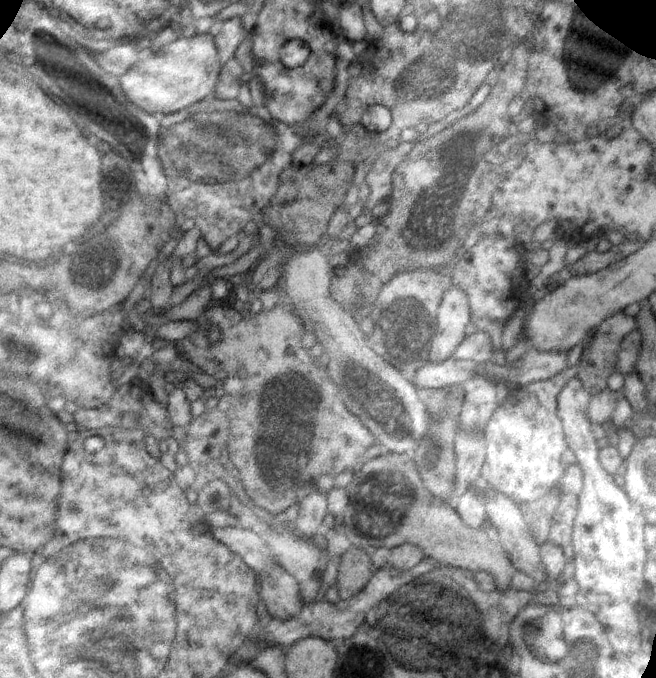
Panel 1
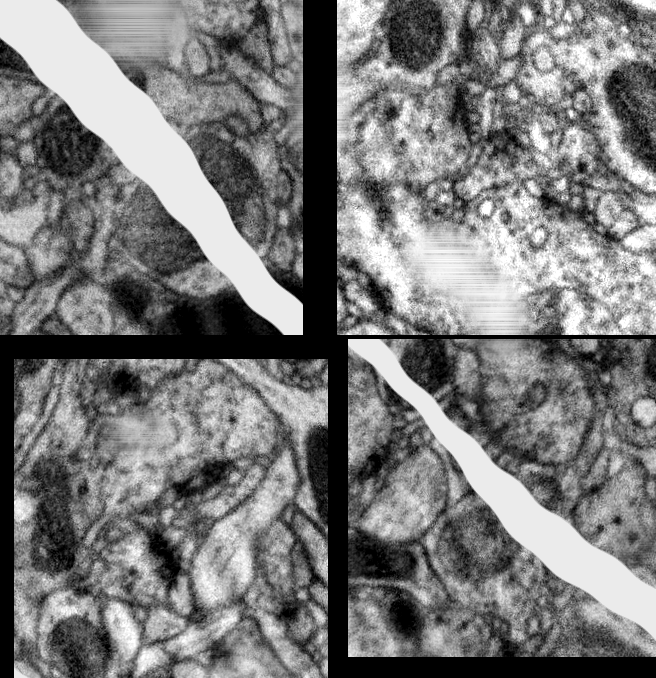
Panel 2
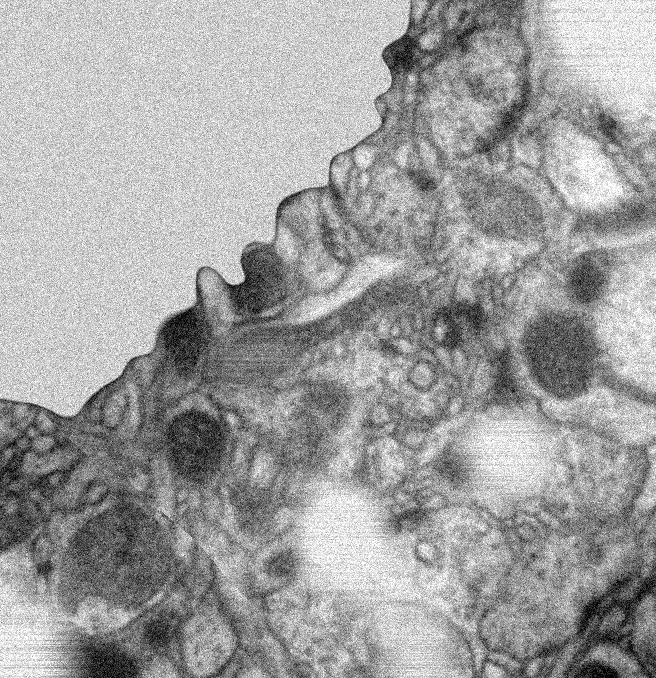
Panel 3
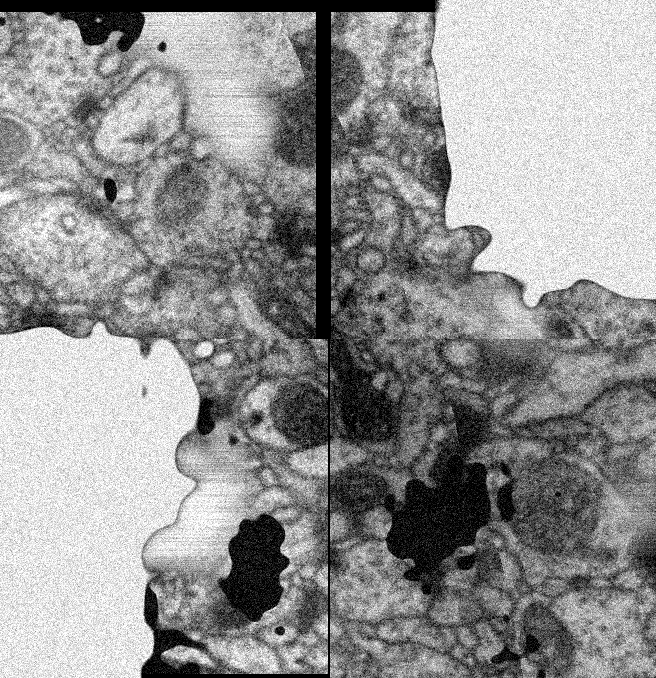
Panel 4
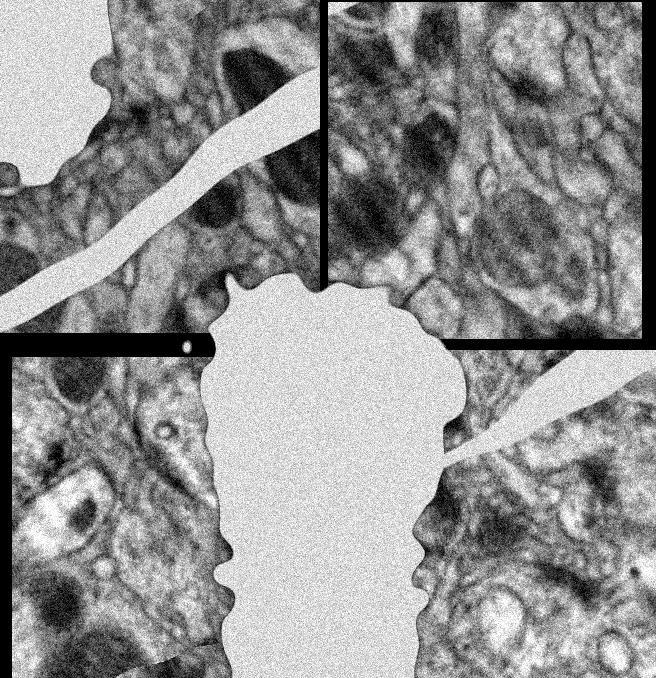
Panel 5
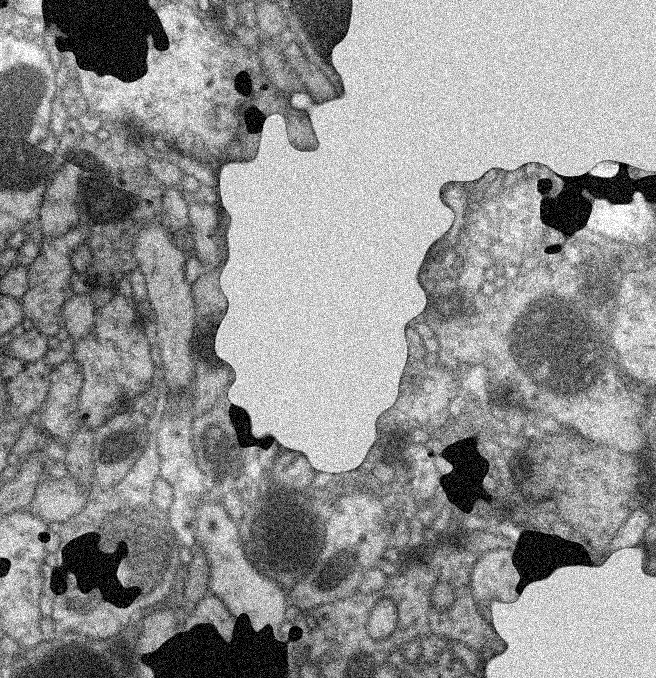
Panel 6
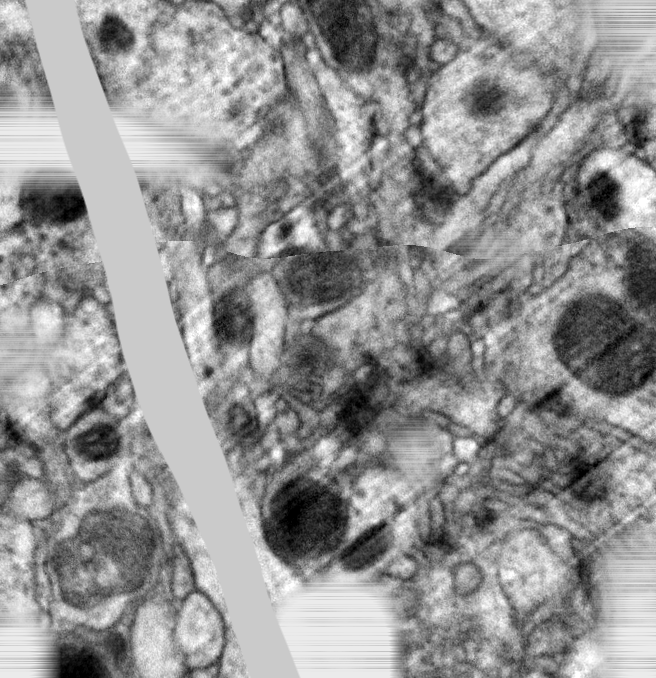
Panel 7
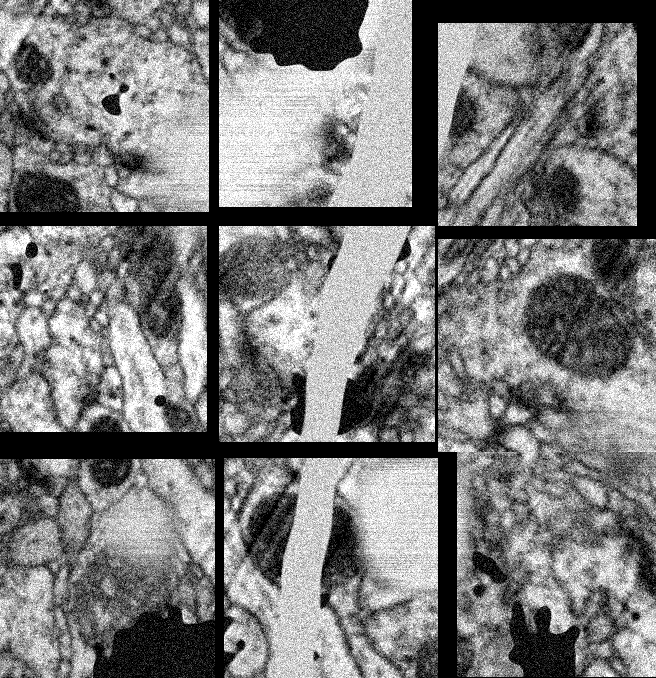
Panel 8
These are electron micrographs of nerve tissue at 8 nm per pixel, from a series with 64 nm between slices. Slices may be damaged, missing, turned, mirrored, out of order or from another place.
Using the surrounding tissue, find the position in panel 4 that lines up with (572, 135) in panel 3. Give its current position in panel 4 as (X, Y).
(99, 142)

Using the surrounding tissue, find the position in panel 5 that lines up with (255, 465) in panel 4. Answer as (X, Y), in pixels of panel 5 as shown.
(59, 220)

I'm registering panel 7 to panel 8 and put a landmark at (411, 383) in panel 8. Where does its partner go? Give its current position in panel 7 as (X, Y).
(428, 397)

